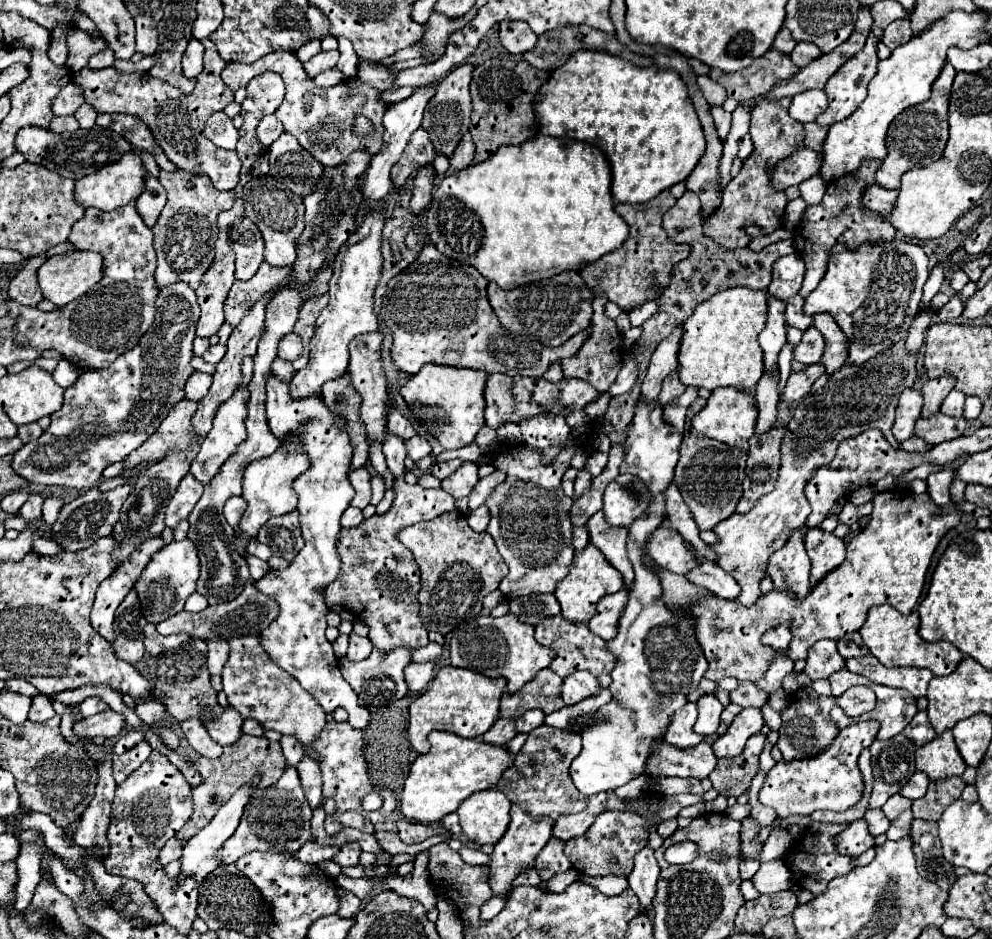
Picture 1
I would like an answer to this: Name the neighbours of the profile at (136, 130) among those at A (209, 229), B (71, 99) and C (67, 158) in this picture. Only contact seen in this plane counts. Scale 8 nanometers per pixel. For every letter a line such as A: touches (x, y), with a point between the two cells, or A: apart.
A: touches (168, 171)
B: apart
C: touches (118, 133)

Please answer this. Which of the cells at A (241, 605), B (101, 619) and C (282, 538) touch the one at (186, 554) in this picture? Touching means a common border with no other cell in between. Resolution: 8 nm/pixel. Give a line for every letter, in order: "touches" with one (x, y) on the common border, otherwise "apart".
A: touches (169, 617)
B: touches (146, 564)
C: apart

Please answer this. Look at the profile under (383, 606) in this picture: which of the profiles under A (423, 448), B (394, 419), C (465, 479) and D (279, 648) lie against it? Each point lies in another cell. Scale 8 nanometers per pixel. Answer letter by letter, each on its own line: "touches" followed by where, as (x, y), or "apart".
A: touches (405, 447)
B: touches (395, 435)
C: touches (448, 493)
D: touches (339, 558)

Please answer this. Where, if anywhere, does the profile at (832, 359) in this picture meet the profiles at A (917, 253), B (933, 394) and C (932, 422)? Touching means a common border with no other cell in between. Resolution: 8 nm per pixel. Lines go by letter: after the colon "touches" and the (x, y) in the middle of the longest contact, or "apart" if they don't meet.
A: touches (839, 328)
B: apart
C: apart

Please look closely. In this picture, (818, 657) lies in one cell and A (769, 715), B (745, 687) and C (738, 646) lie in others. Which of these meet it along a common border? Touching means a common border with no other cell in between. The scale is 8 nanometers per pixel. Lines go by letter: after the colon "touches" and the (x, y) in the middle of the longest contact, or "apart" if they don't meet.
A: apart
B: apart
C: touches (815, 642)

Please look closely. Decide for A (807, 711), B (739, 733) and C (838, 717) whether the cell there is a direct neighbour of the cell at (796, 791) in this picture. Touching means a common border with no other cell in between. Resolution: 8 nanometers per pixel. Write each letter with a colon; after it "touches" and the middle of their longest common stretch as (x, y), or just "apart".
A: touches (813, 755)
B: apart
C: touches (848, 724)

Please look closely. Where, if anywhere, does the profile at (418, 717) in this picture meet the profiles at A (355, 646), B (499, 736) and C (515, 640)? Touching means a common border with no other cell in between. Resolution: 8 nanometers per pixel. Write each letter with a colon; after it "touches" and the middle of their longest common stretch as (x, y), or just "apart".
A: apart
B: touches (488, 728)
C: touches (482, 674)

